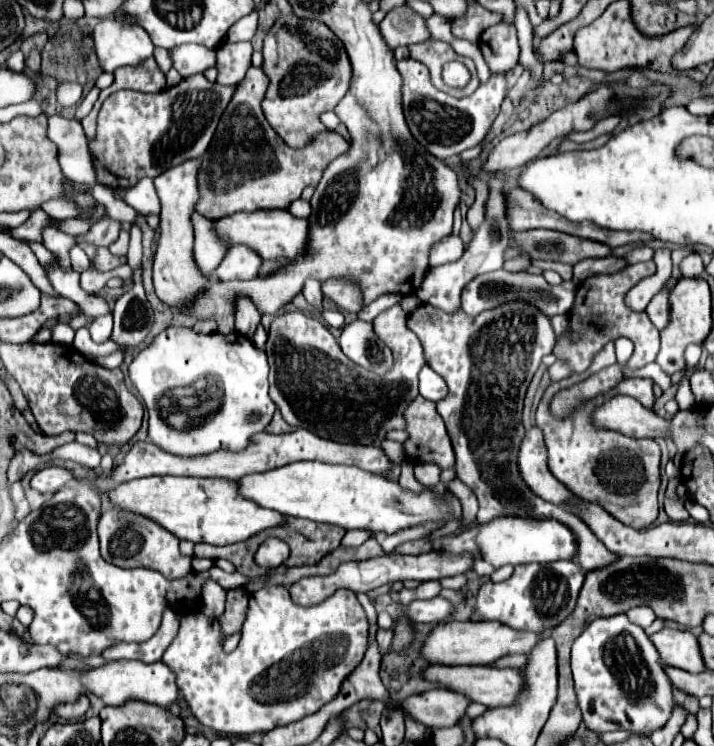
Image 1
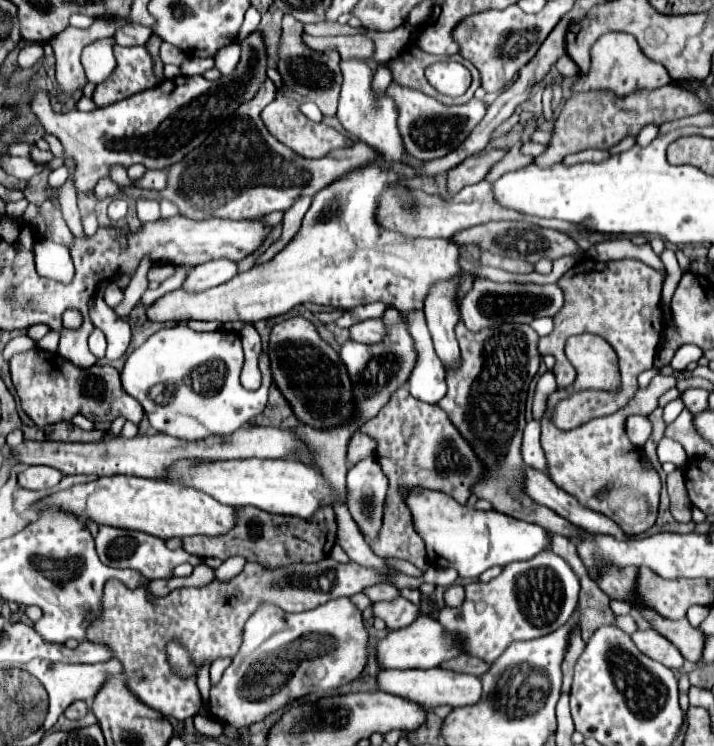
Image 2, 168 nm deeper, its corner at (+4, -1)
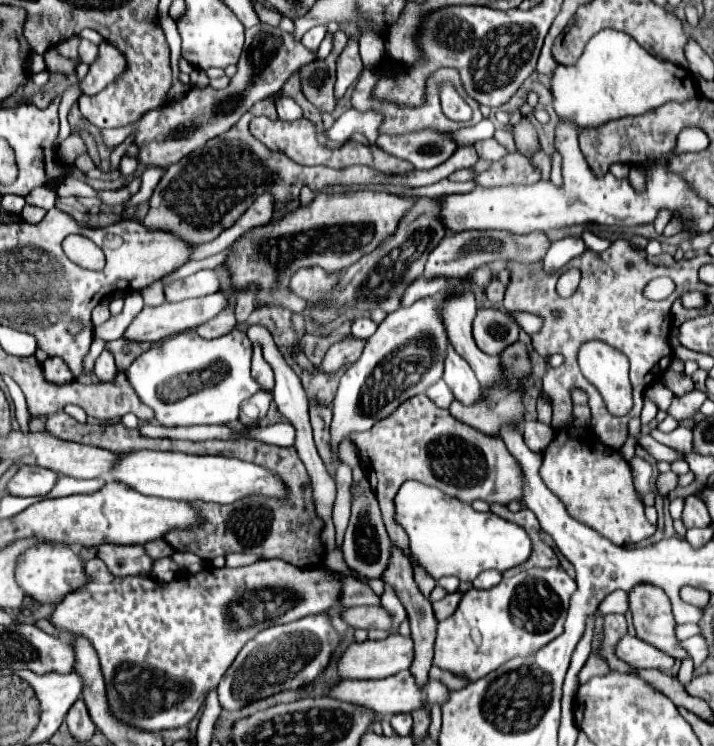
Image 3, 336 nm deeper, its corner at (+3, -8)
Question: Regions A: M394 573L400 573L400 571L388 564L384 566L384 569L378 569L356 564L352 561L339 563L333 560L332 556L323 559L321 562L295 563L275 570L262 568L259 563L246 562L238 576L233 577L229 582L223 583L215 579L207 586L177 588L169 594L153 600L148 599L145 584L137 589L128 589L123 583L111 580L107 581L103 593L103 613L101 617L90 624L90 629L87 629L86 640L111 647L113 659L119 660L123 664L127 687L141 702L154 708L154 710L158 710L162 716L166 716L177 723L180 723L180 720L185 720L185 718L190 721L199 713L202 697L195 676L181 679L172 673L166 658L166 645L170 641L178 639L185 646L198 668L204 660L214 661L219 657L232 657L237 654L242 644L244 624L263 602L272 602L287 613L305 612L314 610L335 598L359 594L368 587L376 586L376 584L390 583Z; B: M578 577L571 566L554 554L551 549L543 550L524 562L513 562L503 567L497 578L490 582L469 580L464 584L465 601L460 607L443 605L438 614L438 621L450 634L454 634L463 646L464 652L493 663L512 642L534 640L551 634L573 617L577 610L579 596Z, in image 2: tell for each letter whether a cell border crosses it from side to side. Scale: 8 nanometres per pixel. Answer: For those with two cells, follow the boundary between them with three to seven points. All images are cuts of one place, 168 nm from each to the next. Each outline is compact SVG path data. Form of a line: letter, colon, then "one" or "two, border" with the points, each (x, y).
A: one
B: one

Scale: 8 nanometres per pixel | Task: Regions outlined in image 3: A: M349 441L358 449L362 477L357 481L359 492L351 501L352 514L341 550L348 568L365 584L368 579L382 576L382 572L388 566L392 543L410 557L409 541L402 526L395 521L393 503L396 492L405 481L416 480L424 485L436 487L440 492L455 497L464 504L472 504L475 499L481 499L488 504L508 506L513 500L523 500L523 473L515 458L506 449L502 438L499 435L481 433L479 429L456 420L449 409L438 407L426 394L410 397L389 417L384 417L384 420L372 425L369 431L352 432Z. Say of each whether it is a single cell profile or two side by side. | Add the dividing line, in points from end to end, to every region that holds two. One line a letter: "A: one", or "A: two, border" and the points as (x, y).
A: two, border (362, 476), (365, 477), (375, 495), (381, 521), (392, 542)

